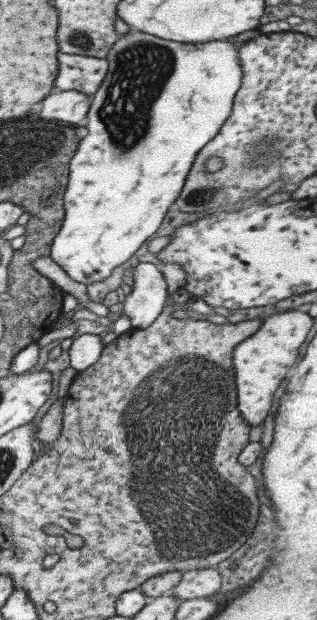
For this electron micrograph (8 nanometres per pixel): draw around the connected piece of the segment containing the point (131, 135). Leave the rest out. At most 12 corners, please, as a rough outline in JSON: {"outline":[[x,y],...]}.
{"outline":[[234,39],[108,51],[49,257],[85,286],[161,227],[231,115]]}

